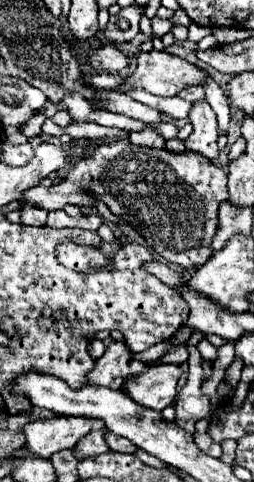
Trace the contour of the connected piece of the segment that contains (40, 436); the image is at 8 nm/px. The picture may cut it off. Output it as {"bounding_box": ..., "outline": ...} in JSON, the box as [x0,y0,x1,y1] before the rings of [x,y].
{"bounding_box":[25,416,103,458],"outline":[[[67,416],[55,420],[35,420],[25,426],[25,436],[27,436],[25,448],[31,454],[49,458],[51,454],[59,452],[59,438],[63,438],[63,442],[75,442],[75,438],[79,438],[79,434],[87,430],[87,426],[83,424],[91,426],[91,430],[103,428],[103,422],[93,418],[83,418],[81,424],[67,424]]]}

